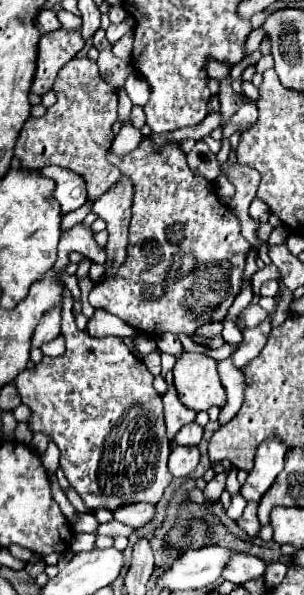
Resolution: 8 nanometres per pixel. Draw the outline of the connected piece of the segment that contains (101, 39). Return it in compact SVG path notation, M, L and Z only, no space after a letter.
M97 30L95 36L91 38L91 42L93 42L93 46L99 50L97 66L99 66L101 78L105 78L105 82L109 82L111 86L115 86L117 90L123 88L125 80L127 80L129 74L133 72L131 62L121 60L121 58L117 58L117 56L111 52L111 44L109 44L107 38L105 38L105 30Z

